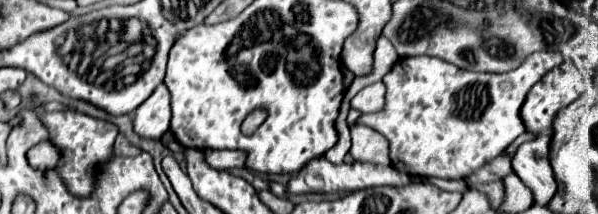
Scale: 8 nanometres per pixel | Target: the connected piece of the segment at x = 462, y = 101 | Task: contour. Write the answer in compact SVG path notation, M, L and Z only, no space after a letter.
M539 52L531 54L531 58L523 62L523 66L507 74L483 74L461 70L431 56L403 58L403 62L397 62L397 66L393 66L389 78L383 80L387 86L387 104L383 106L383 110L363 114L359 122L387 138L391 164L399 172L421 178L467 178L471 172L479 170L483 164L499 156L517 136L525 132L519 110L531 86L535 86L543 78L543 74L547 74L547 70L555 68L559 62L563 62L563 56L559 52Z

